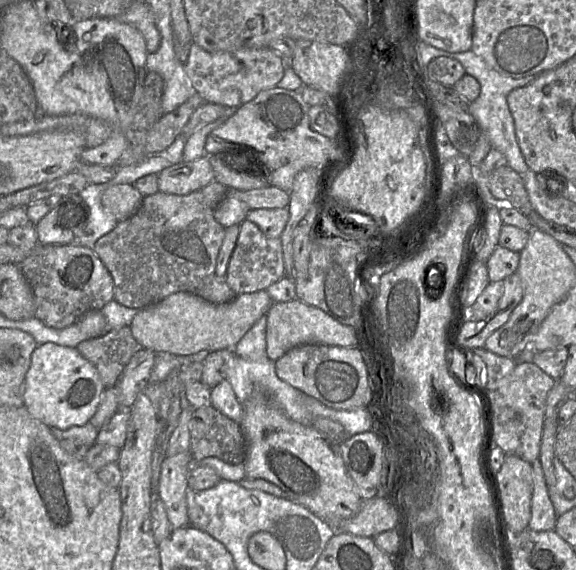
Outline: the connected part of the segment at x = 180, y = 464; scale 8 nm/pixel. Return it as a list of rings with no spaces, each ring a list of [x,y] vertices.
[[[190,452],[166,456],[161,464],[157,493],[163,501],[172,529],[190,525],[186,490],[192,465]]]

